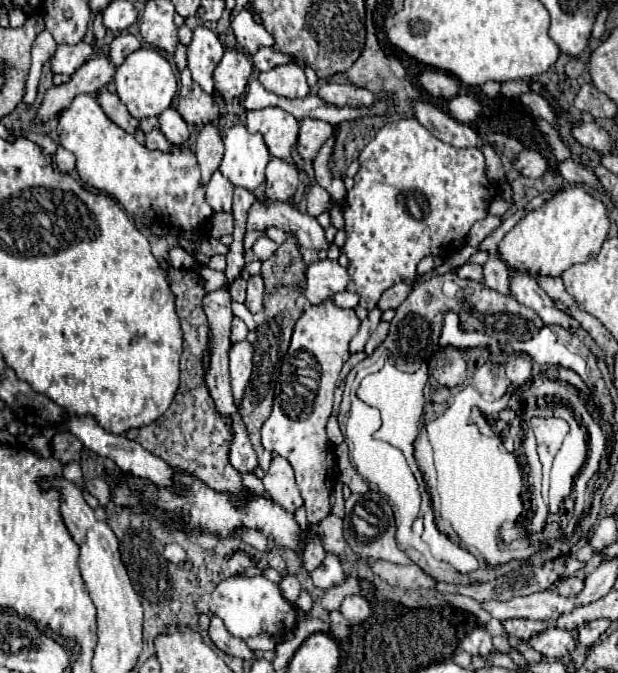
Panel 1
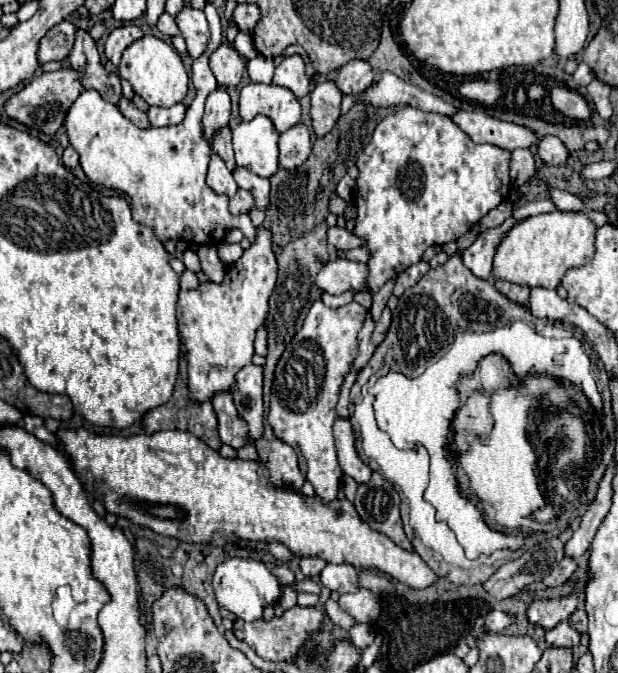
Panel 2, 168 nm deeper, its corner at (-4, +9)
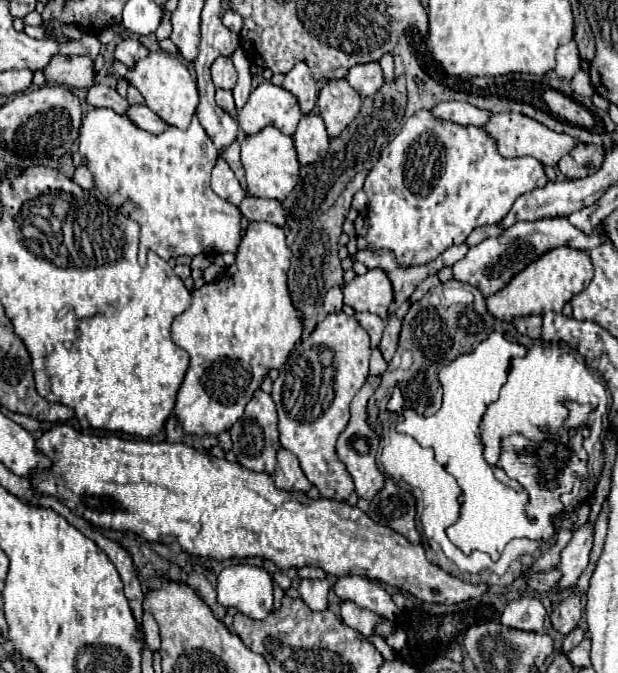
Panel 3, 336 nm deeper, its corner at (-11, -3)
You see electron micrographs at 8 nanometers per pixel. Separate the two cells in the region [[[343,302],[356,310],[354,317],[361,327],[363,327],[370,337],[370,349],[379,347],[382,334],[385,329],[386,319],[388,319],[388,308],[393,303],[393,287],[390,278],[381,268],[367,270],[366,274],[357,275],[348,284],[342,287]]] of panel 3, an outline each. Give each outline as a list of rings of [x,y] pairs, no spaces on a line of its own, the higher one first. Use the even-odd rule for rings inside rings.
[[[381,268],[367,270],[342,287],[343,302],[358,312],[371,312],[388,319],[388,308],[393,303],[393,287],[390,278]]]
[[[358,312],[354,315],[361,327],[363,327],[370,337],[370,349],[375,349],[379,347],[379,343],[382,338],[382,334],[385,329],[386,321],[381,319],[380,316],[376,314],[371,314],[371,312]]]

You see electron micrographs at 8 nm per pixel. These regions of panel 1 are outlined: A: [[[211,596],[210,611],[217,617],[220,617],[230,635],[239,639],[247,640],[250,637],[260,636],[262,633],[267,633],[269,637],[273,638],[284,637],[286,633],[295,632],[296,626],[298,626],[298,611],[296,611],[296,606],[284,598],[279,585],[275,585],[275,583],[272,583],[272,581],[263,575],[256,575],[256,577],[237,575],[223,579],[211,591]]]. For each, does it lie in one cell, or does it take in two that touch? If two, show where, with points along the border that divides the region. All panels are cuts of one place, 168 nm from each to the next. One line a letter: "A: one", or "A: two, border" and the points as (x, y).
A: one

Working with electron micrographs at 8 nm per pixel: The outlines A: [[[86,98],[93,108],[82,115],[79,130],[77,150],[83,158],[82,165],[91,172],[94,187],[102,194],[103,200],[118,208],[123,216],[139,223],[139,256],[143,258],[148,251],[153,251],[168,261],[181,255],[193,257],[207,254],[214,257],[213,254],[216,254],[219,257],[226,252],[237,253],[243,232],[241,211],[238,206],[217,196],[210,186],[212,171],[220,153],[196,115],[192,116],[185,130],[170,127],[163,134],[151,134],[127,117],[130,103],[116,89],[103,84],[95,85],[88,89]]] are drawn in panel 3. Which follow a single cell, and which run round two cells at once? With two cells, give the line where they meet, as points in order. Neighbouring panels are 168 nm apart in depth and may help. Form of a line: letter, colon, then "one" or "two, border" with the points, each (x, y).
A: two, border (93, 107), (109, 107), (116, 113), (126, 116)

